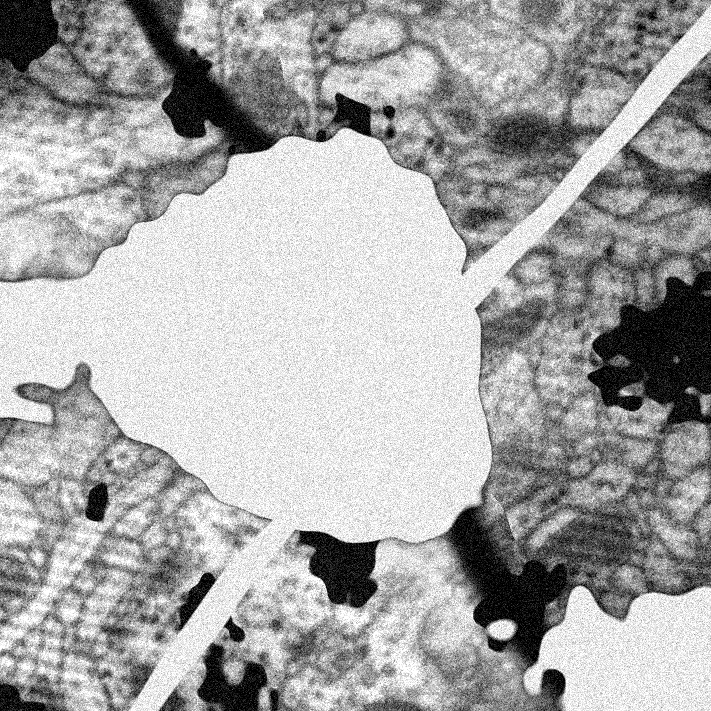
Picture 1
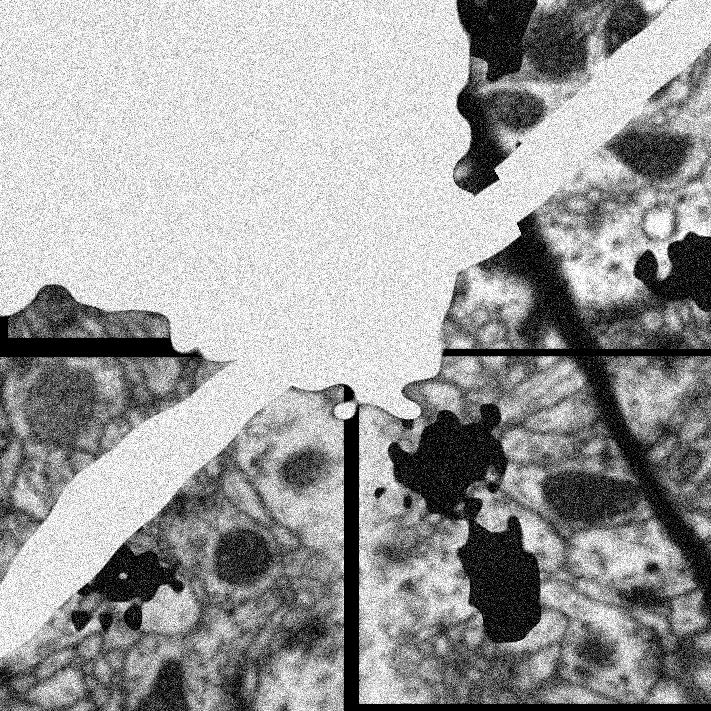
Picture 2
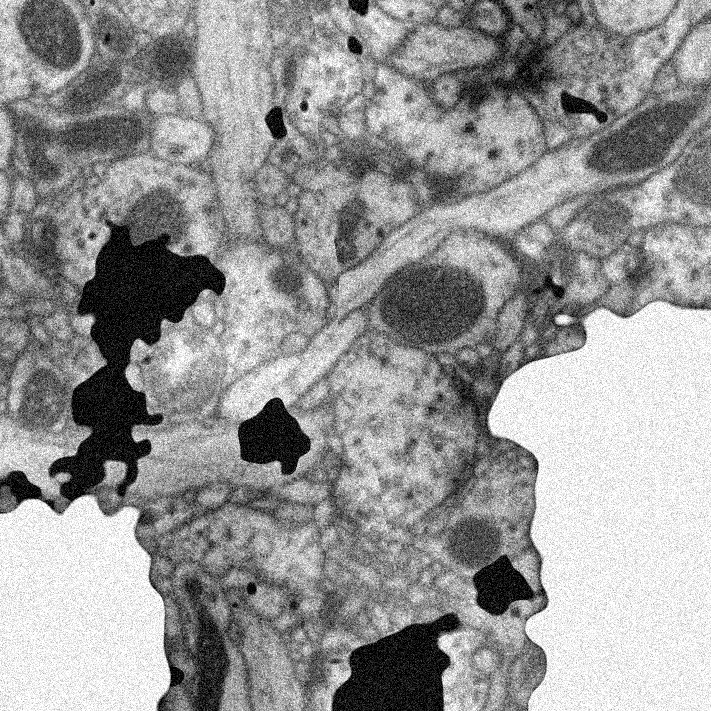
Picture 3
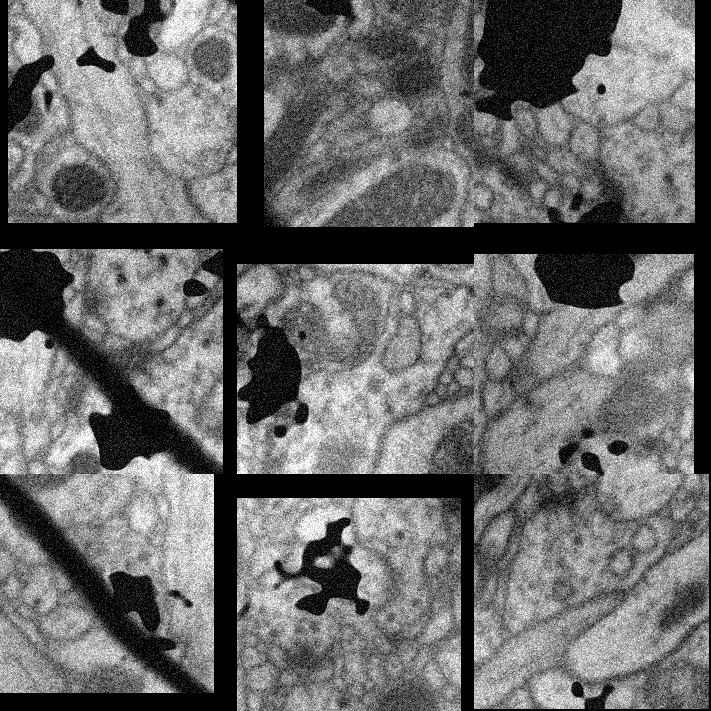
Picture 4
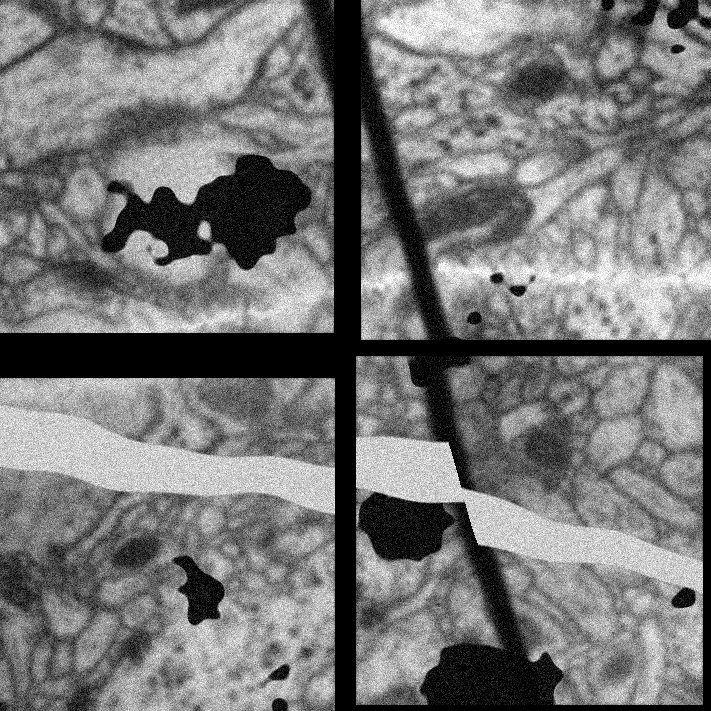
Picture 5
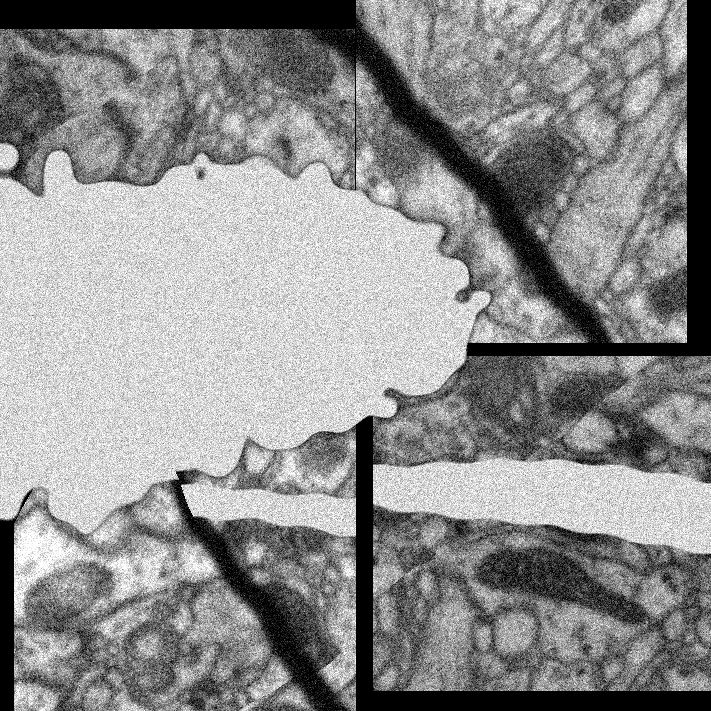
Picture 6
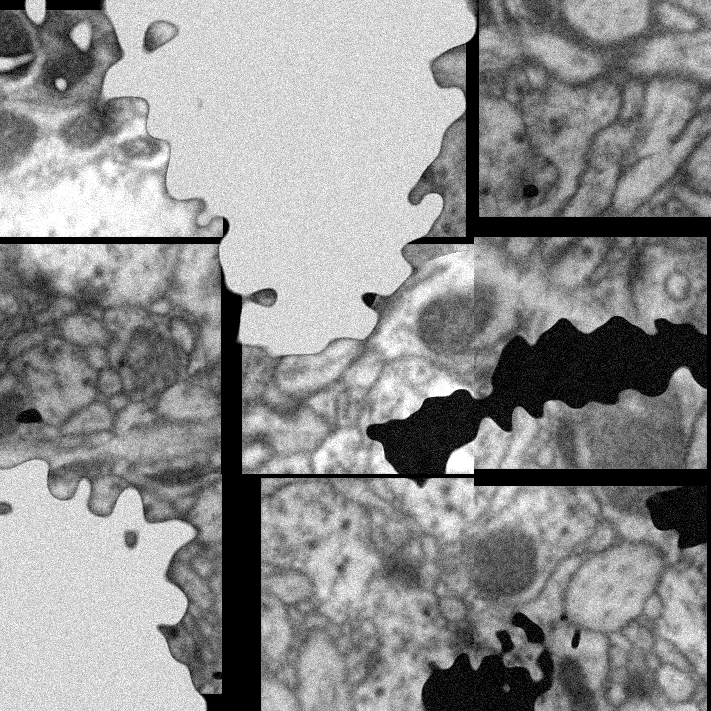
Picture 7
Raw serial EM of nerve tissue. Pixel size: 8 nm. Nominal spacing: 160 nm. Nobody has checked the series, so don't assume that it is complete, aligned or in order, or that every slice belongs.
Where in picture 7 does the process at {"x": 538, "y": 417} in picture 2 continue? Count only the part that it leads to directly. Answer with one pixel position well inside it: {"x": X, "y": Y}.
{"x": 189, "y": 401}

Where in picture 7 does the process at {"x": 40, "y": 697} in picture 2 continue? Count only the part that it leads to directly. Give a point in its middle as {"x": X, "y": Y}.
{"x": 676, "y": 686}

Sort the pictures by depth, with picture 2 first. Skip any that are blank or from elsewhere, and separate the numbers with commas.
2, 7, 3, 4, 6, 1, 5

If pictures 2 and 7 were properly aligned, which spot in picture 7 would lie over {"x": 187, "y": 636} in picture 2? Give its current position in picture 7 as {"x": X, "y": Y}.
{"x": 554, "y": 642}

